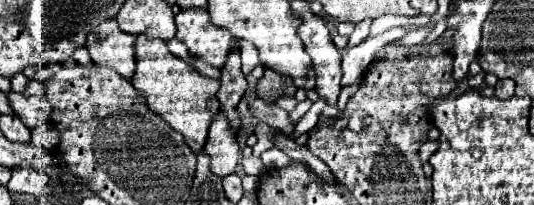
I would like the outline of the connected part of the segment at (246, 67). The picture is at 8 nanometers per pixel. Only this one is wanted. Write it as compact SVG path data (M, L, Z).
M240 40L240 54L242 54L242 72L244 72L244 74L252 72L252 68L256 68L256 66L260 64L260 60L258 60L258 50L256 50L250 42Z

